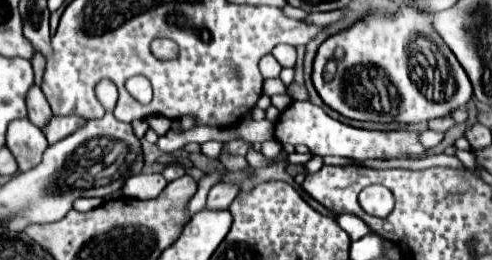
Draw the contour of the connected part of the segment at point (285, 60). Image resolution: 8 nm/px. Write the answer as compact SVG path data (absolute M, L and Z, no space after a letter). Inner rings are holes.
M278 45L272 49L272 55L278 59L282 67L294 67L296 65L296 49L290 45Z

